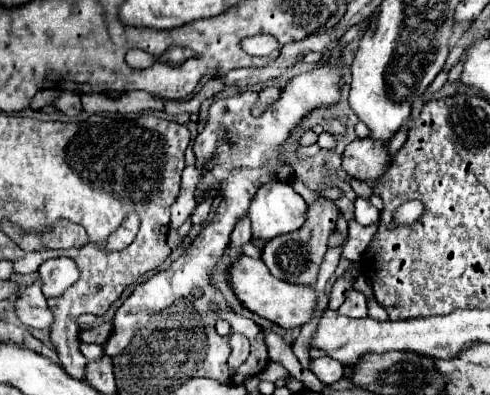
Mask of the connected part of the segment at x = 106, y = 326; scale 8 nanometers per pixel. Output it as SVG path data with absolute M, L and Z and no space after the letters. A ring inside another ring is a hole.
M103 322L103 324L95 324L89 328L81 328L79 330L79 340L81 342L95 342L95 344L105 344L111 332L111 324Z

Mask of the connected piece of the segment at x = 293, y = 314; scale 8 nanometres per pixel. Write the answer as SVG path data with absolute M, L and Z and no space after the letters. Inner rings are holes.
M241 254L235 262L231 262L229 272L227 272L227 280L229 280L229 286L235 292L237 300L243 304L243 308L251 310L253 314L257 314L257 316L261 316L281 328L299 328L313 316L315 302L317 302L315 290L305 288L305 286L291 286L285 282L279 282L275 276L271 276L267 266L259 258L251 258L251 256Z

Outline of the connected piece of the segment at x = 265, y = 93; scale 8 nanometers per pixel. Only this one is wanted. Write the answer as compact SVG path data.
M275 86L263 88L263 90L259 92L259 100L257 100L255 106L251 108L251 114L253 114L253 116L261 116L261 114L279 98L279 94L281 94L281 90L275 88Z

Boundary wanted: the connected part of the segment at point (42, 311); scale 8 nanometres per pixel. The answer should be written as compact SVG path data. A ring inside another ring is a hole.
M37 280L33 286L21 288L15 300L15 314L29 328L49 328L53 324L53 314L39 286L41 282Z

